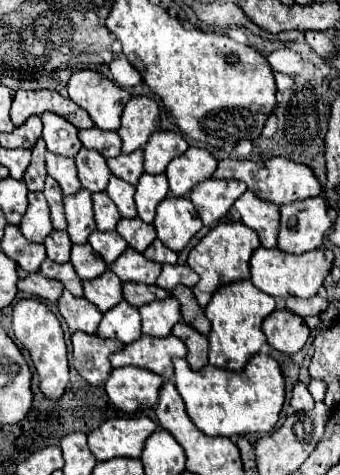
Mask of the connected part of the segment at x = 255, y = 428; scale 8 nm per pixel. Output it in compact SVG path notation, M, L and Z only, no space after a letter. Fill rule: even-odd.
M255 354L241 372L227 372L207 364L195 374L197 384L179 384L179 358L173 360L175 386L185 402L187 414L193 424L207 436L245 436L267 434L275 428L279 412L285 402L285 378L275 358ZM199 376L199 378L197 378Z

